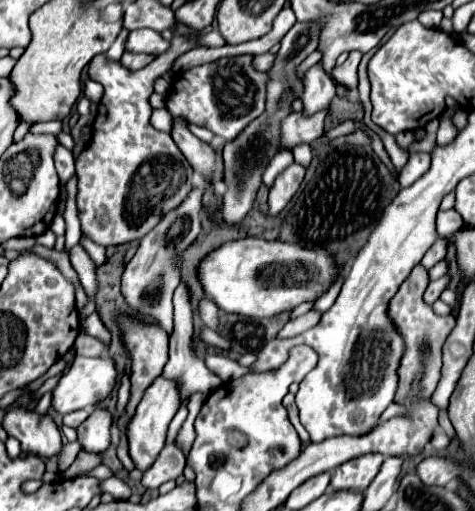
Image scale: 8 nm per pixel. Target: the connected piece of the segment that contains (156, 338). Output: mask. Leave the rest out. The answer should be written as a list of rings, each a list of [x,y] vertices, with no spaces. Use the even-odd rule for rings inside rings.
[[[119,317],[119,327],[123,329],[123,341],[125,341],[125,347],[127,351],[131,353],[131,359],[133,359],[133,375],[131,375],[131,401],[129,401],[129,407],[125,411],[125,415],[119,419],[119,429],[121,431],[127,431],[127,425],[129,425],[129,419],[133,417],[135,413],[135,403],[133,401],[141,401],[143,393],[147,391],[147,387],[163,373],[163,367],[165,367],[165,361],[167,361],[167,353],[169,353],[169,335],[157,327],[157,325],[141,325],[139,321],[133,321],[129,317]]]

